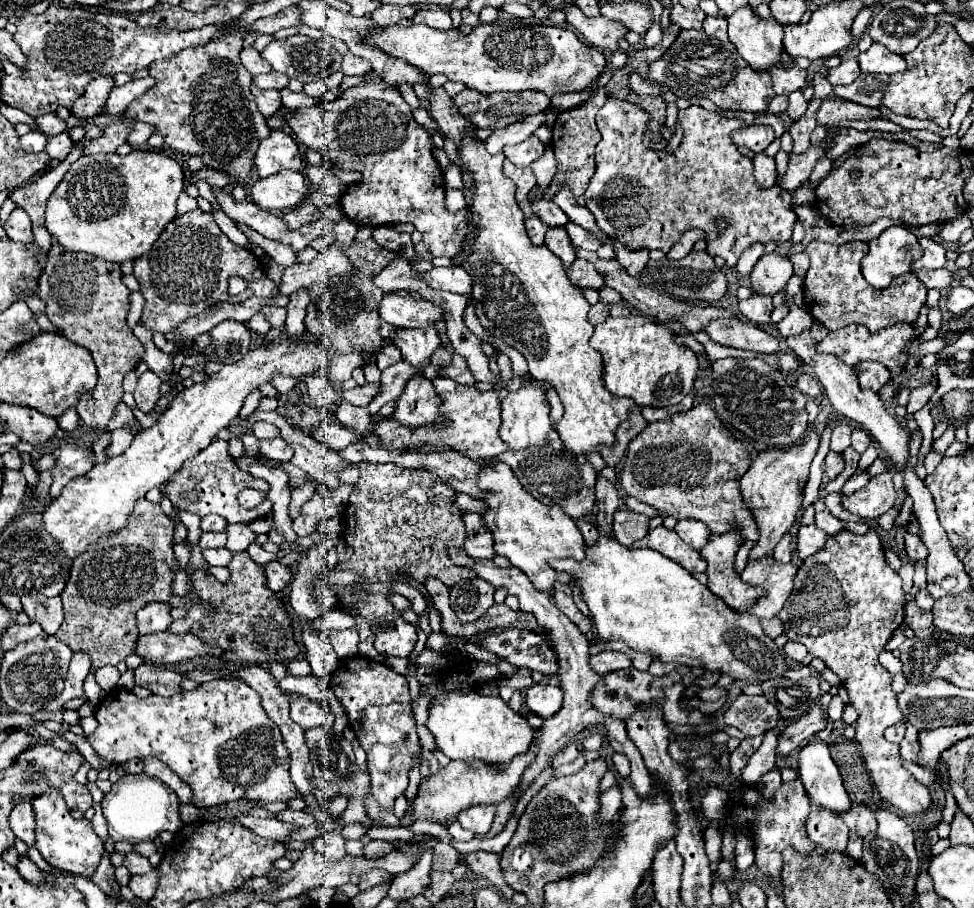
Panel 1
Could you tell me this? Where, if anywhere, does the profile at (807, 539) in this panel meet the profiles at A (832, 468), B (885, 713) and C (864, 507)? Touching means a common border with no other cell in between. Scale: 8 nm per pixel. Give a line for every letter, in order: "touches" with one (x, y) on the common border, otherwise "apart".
A: apart
B: touches (818, 549)
C: apart

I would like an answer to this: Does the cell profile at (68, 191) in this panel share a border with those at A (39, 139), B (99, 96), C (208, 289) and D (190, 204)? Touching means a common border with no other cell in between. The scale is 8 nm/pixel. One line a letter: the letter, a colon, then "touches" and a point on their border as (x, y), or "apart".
A: apart
B: apart
C: touches (157, 238)
D: touches (177, 200)

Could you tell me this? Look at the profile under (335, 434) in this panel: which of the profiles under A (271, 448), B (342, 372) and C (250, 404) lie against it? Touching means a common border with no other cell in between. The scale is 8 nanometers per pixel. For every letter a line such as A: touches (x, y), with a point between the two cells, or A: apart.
A: apart
B: apart
C: apart

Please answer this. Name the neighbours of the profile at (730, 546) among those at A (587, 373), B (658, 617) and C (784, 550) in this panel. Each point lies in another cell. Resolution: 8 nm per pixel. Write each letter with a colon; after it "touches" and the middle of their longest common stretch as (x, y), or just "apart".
A: apart
B: touches (724, 601)
C: apart

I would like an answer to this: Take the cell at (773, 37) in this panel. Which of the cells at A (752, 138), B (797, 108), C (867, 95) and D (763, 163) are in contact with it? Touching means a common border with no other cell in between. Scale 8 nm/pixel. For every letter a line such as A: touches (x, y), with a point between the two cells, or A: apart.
A: apart
B: apart
C: apart
D: apart

